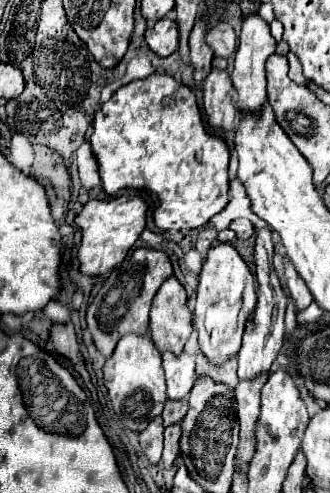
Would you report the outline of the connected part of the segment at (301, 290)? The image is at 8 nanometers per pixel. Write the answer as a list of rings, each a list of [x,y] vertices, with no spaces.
[[[283,256],[283,264],[285,264],[285,278],[287,278],[287,288],[291,290],[291,296],[295,298],[297,302],[297,310],[305,310],[313,298],[311,298],[311,292],[307,290],[307,284],[297,276],[297,270],[295,266],[291,266],[291,260],[287,256]]]

